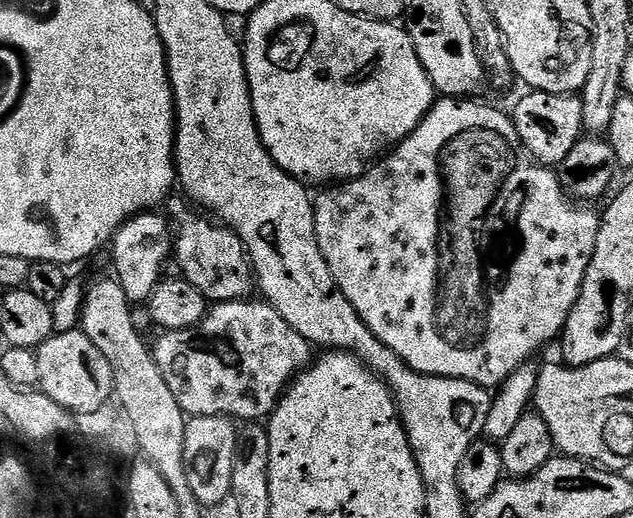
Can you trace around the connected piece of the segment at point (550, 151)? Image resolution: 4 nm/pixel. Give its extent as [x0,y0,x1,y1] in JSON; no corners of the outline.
[513,89,583,165]

